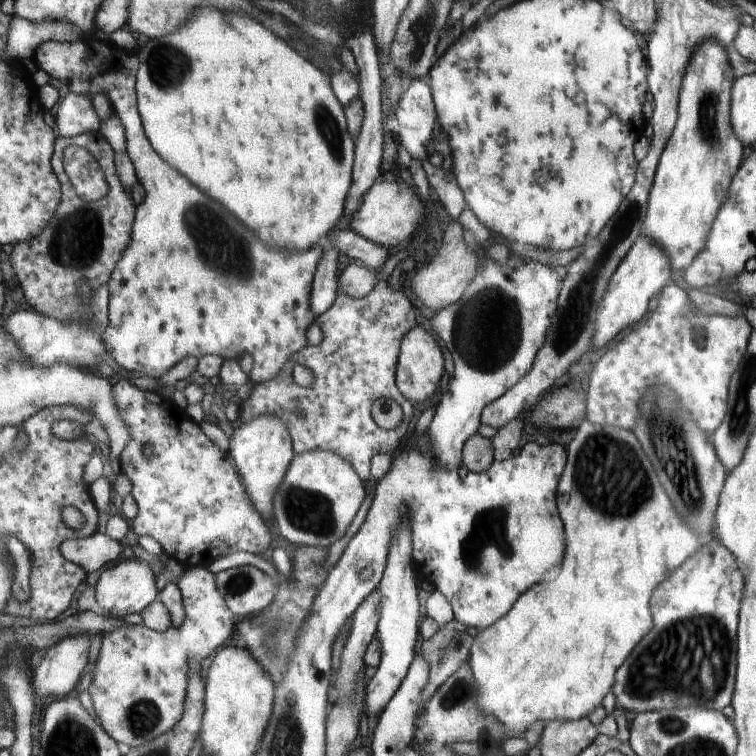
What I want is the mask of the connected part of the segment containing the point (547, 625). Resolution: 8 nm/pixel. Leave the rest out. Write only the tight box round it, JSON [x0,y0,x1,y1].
[468,419,705,738]

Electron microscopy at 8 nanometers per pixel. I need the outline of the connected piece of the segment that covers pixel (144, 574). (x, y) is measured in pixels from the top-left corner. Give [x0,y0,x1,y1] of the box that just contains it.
[97,560,158,618]

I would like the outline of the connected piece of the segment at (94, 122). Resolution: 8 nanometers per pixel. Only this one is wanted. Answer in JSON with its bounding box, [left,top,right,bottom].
[55,94,102,137]

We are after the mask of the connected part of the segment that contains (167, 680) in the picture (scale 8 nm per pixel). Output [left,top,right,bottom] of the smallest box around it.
[87,567,237,748]

